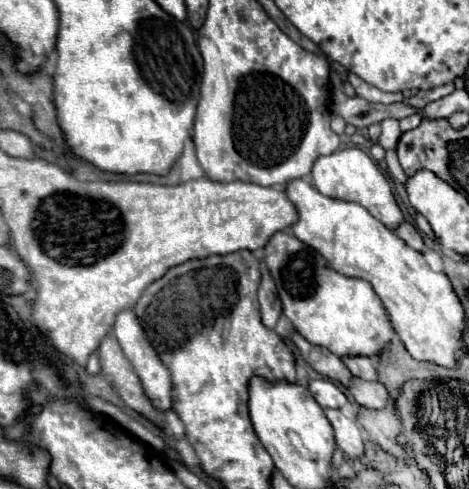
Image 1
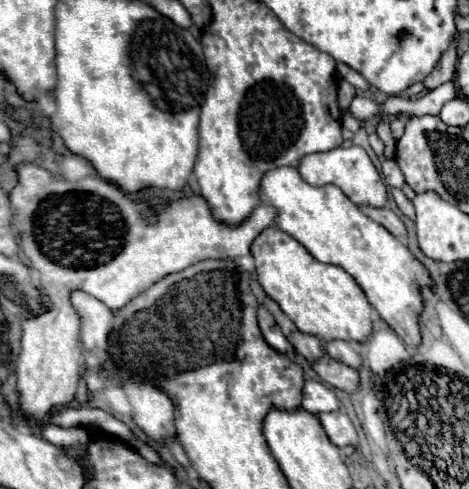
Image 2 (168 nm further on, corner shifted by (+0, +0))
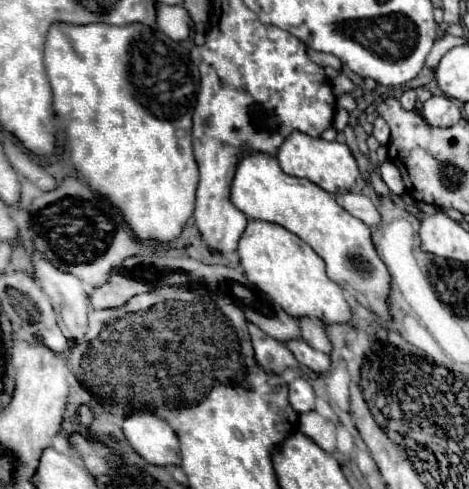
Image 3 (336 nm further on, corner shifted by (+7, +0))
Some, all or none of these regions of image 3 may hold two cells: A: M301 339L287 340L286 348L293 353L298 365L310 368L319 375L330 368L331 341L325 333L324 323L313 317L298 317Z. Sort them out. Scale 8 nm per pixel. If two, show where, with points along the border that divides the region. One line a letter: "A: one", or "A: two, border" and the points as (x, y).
A: two, border (301, 339), (314, 347), (327, 354)

